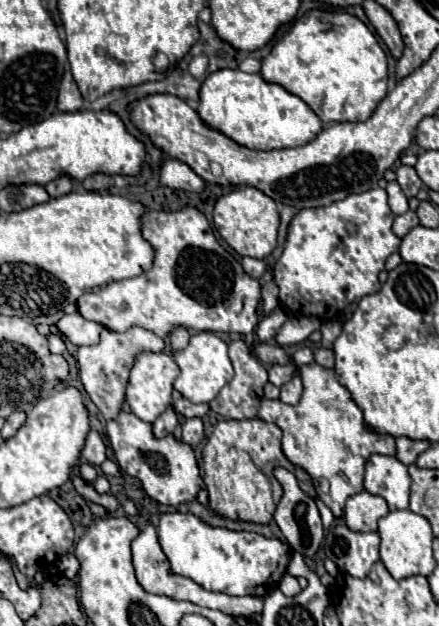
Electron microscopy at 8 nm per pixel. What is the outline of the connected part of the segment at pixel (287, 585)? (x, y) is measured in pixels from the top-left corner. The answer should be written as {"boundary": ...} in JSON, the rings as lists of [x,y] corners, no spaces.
{"boundary":[[[288,573],[280,580],[279,589],[284,596],[296,596],[296,594],[302,590],[302,588],[300,588],[300,584],[298,584],[298,580]]]}

